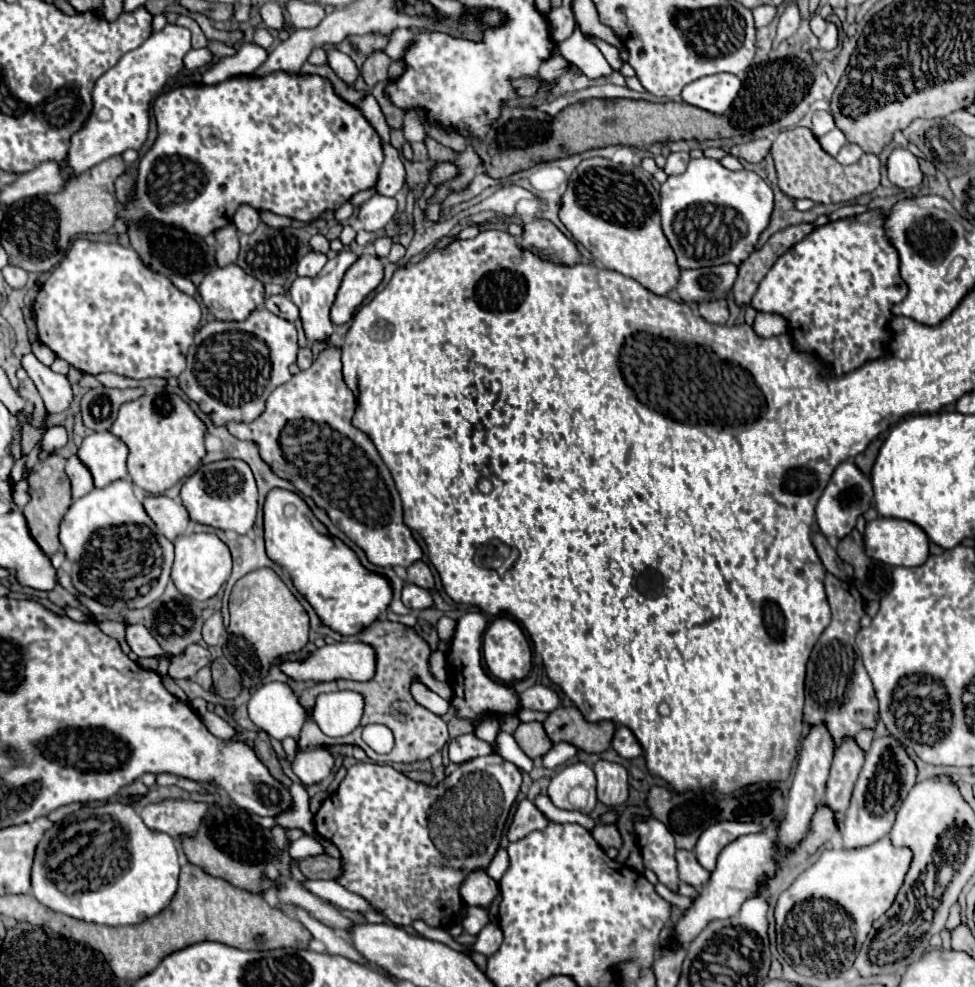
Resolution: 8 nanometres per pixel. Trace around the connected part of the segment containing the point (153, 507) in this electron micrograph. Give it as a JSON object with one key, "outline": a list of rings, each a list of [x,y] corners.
{"outline":[[[146,496],[142,504],[146,514],[168,540],[182,536],[190,526],[186,508],[168,496]]]}

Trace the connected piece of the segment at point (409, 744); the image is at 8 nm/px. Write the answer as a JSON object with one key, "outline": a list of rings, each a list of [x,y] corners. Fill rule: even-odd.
{"outline":[[[378,618],[374,620],[366,630],[362,630],[356,636],[358,642],[370,644],[376,652],[376,674],[372,680],[368,682],[348,682],[344,684],[344,680],[336,680],[334,682],[320,682],[314,684],[312,688],[306,688],[300,694],[300,704],[304,706],[304,710],[308,710],[308,714],[312,712],[314,706],[314,698],[322,692],[336,692],[336,690],[358,690],[364,696],[366,708],[364,708],[364,722],[360,724],[360,728],[356,728],[352,734],[342,736],[342,738],[328,738],[318,726],[316,722],[312,722],[312,718],[308,718],[308,722],[304,722],[302,732],[300,732],[300,748],[316,748],[316,746],[332,746],[332,744],[356,744],[362,746],[364,752],[368,754],[368,758],[372,758],[374,762],[420,762],[430,758],[434,752],[442,750],[442,746],[448,742],[448,728],[446,722],[432,714],[430,710],[426,710],[424,706],[420,706],[412,694],[410,694],[410,686],[412,682],[420,680],[424,686],[428,686],[428,690],[436,692],[438,696],[444,696],[448,700],[452,700],[452,688],[446,682],[438,682],[432,674],[430,674],[430,646],[428,642],[410,626],[404,626],[400,622],[390,622],[388,618]],[[372,722],[380,722],[386,724],[396,738],[396,744],[392,748],[390,754],[376,754],[360,736],[362,728],[366,724]]]}

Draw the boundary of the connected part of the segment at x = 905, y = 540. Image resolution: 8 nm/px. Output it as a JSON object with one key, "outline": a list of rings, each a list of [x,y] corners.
{"outline":[[[870,520],[862,540],[870,558],[890,566],[920,566],[928,558],[928,536],[908,520]]]}

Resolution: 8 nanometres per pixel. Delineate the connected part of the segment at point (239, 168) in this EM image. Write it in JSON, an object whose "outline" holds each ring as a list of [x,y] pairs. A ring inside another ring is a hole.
{"outline":[[[272,72],[266,76],[232,76],[220,84],[206,86],[206,84],[186,84],[178,86],[170,92],[164,92],[156,98],[154,118],[158,124],[158,138],[150,146],[150,150],[138,162],[138,176],[134,190],[128,196],[128,202],[118,210],[118,218],[128,222],[164,222],[164,226],[180,226],[180,230],[188,230],[188,234],[196,234],[200,238],[224,228],[232,222],[234,212],[238,206],[248,204],[256,210],[268,210],[278,216],[288,216],[300,222],[314,222],[326,210],[338,210],[344,202],[348,202],[356,192],[368,190],[376,186],[378,172],[382,166],[382,140],[364,114],[352,106],[350,102],[342,100],[332,84],[322,76],[308,76],[308,74],[288,74],[288,72]]]}

